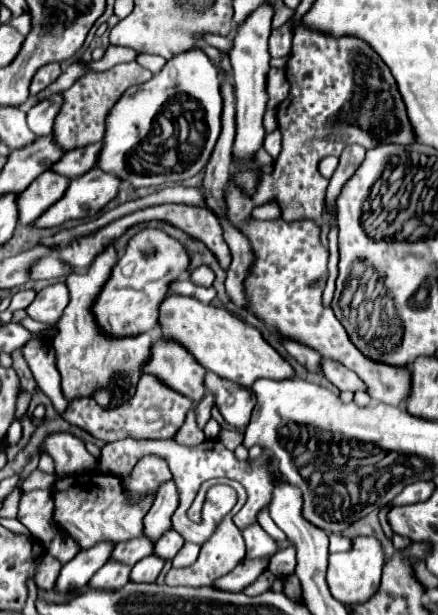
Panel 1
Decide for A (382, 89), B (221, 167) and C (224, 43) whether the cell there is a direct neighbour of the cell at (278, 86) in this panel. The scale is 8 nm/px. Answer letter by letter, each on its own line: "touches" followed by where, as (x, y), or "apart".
A: touches (288, 87)
B: apart
C: apart

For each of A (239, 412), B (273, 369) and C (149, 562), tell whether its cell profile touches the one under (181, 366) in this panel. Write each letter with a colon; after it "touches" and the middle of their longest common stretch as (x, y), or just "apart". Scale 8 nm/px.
A: touches (203, 382)
B: touches (185, 350)
C: apart

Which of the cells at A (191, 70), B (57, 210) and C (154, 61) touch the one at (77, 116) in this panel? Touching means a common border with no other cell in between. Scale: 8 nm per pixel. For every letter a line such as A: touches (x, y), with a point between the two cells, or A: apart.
A: touches (115, 103)
B: apart
C: touches (143, 67)

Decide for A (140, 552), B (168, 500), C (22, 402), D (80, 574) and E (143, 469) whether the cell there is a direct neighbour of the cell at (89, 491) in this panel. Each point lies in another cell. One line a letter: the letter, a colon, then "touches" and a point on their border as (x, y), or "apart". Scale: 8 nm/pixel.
A: touches (129, 539)
B: touches (145, 515)
C: apart
D: touches (96, 544)
E: touches (128, 496)

